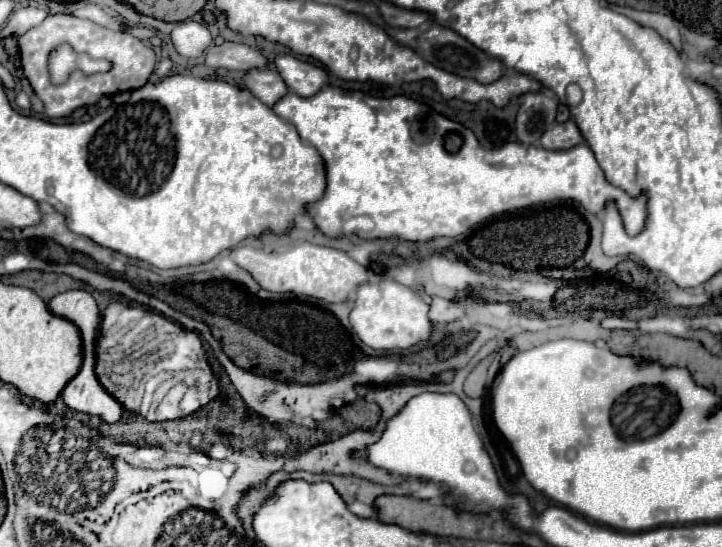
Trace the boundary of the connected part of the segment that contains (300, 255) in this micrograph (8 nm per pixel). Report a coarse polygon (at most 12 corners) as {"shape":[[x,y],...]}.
{"shape":[[314,243],[236,247],[264,289],[342,303],[366,269]]}

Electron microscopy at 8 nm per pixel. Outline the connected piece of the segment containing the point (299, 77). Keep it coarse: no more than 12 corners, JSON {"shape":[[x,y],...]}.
{"shape":[[286,53],[274,57],[278,75],[300,97],[328,83],[324,69]]}

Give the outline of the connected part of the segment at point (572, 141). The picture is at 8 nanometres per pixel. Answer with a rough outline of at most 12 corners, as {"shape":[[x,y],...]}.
{"shape":[[572,119],[540,139],[544,149],[572,149],[584,141]]}

